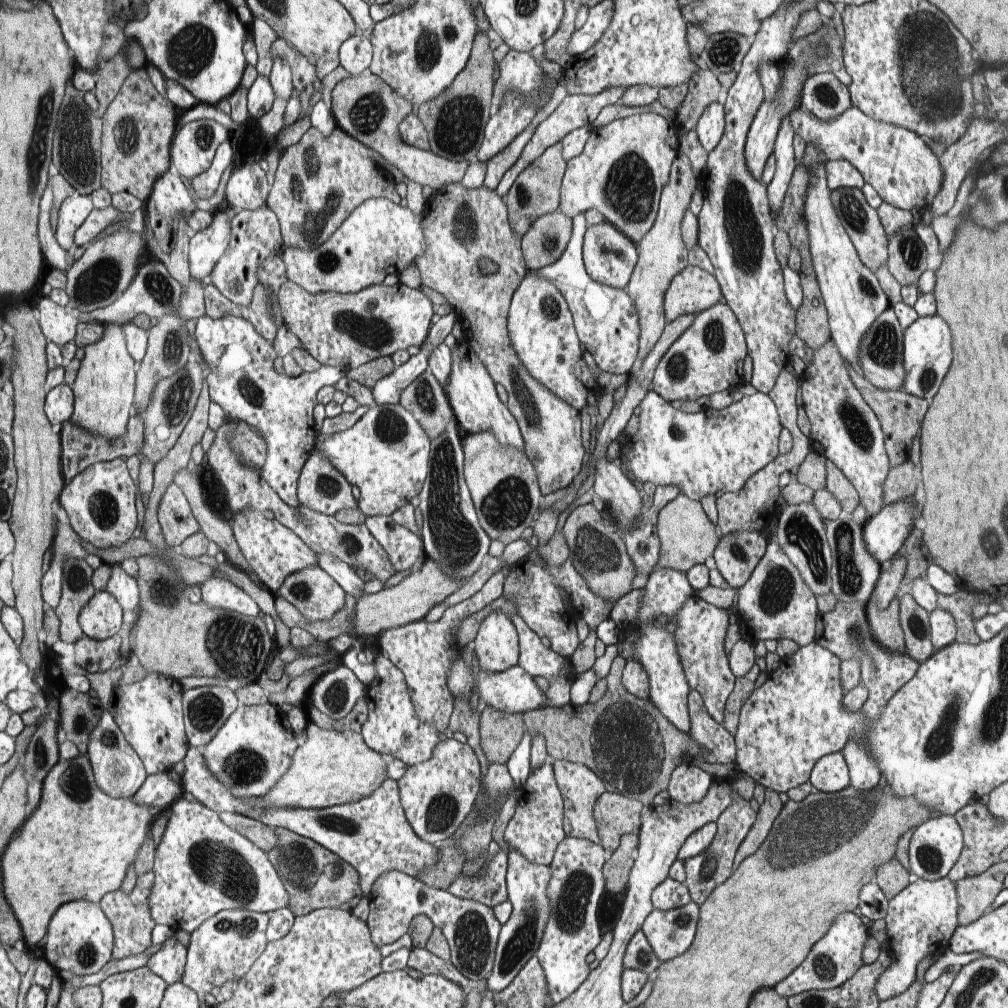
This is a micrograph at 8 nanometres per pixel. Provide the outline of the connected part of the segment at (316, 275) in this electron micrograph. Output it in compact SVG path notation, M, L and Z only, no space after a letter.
M388 198L366 200L352 211L326 243L310 250L283 249L288 281L312 294L330 291L356 294L372 284L380 284L388 275L402 274L427 251L423 221L423 215Z

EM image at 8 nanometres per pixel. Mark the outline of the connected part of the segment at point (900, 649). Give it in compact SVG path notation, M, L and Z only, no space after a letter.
M896 596L888 608L878 608L876 600L870 599L866 615L874 640L892 652L905 654L905 634L900 624L900 598Z

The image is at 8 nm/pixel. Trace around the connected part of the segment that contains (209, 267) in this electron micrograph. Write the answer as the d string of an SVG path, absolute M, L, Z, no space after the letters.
M217 210L208 228L191 233L188 262L190 276L198 282L206 283L220 257L226 252L232 234L232 218L226 210Z

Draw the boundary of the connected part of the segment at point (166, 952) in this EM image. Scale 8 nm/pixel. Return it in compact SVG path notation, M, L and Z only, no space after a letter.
M174 931L161 944L161 948L149 957L146 965L156 973L156 976L163 977L170 986L181 981L183 975L186 974L187 951L188 948L178 940L176 931Z

